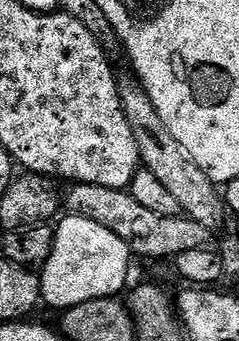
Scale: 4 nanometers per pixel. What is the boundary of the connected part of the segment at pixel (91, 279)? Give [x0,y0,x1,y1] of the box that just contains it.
[38,214,134,312]

